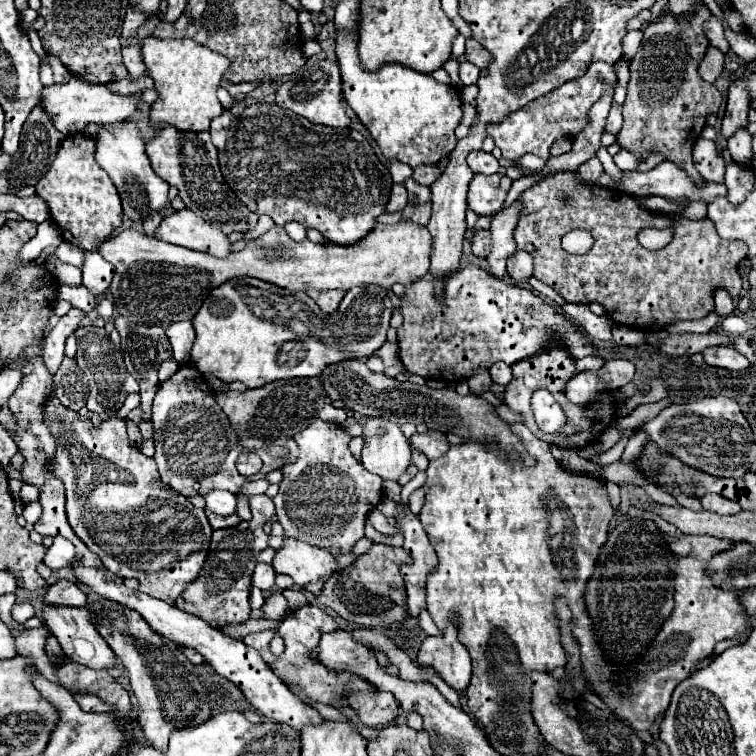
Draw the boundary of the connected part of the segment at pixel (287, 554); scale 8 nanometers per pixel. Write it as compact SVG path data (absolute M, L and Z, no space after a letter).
M284 539L282 549L276 551L272 567L278 573L290 575L298 587L312 581L326 583L336 571L340 571L340 565L330 551L292 539Z

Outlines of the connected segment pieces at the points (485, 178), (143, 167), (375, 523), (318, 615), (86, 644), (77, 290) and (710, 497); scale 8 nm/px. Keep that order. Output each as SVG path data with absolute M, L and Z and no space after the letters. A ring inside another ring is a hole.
M476 173L468 191L468 207L478 215L490 215L498 211L508 195L510 185L512 179L508 175Z
M132 121L102 127L96 143L98 143L98 147L96 147L96 163L114 181L114 185L116 185L116 189L120 193L120 199L122 199L124 215L130 221L140 225L142 217L146 219L152 213L160 213L168 205L168 183L164 179L160 179L154 173L154 169L150 167L150 161L148 161L148 157L144 153L144 139L142 139L138 127Z
M374 509L372 513L368 513L368 521L370 521L370 525L372 525L376 531L380 531L382 535L394 535L394 533L396 533L396 527L392 527L392 525L388 523L388 519L386 519L378 509Z
M304 605L304 607L298 607L298 609L292 609L282 621L280 621L280 627L274 629L274 631L260 631L260 633L252 633L252 635L246 635L242 641L250 647L254 647L262 659L270 665L270 669L288 685L296 685L308 699L312 701L320 701L324 705L334 705L334 707L350 707L358 719L366 725L366 727L372 727L372 729L382 729L384 725L390 725L398 711L400 711L400 705L398 701L394 699L392 693L386 693L386 691L380 691L376 689L372 683L368 683L366 679L350 673L350 671L334 671L334 669L328 669L326 665L322 665L314 655L312 651L318 649L318 643L320 643L320 637L324 633L332 633L332 631L338 631L340 625L336 623L336 619L332 615L328 615L324 609L316 607L316 605ZM274 635L280 635L284 639L284 645L286 645L286 651L280 655L280 657L274 657L270 651L268 651L268 643L272 641Z
M44 605L42 611L44 623L48 629L56 635L62 651L66 657L74 659L80 665L92 667L92 669L110 669L116 665L116 655L108 647L108 643L100 637L96 627L90 621L90 609L88 607L64 607L64 605Z
M58 283L58 299L70 301L72 307L82 309L84 313L92 311L96 307L96 297L88 295L88 291L84 289L84 285L66 285L66 283Z
M706 493L700 497L700 503L704 509L708 511L714 511L714 513L720 513L720 515L732 515L732 513L738 513L740 511L740 505L736 501L730 501L722 495L716 495L716 493Z

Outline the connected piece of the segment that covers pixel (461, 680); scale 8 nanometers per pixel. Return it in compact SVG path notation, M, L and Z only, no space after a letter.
M450 621L440 635L430 635L422 641L418 663L434 667L442 679L454 689L466 689L472 675L468 649L458 641L458 629Z

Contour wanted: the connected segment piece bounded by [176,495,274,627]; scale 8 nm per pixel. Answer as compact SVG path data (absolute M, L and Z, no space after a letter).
M258 495L258 505L256 497L252 497L250 501L254 513L252 519L240 521L232 529L212 533L210 551L200 577L176 599L176 607L202 617L204 621L210 621L212 627L218 627L222 623L244 623L250 619L248 595L252 587L252 571L256 565L256 557L268 547L268 535L264 533L264 525L274 515L274 503L268 495Z

